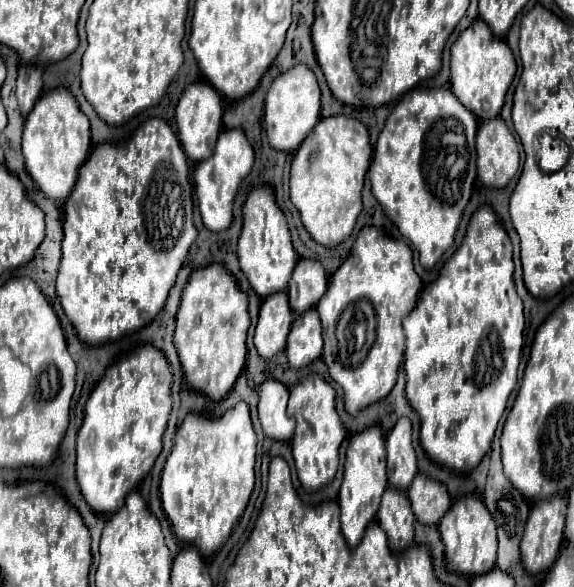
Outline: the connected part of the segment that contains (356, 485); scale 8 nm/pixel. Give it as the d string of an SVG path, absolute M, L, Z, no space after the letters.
M372 426L360 434L356 434L350 440L348 452L346 452L346 464L344 464L344 480L338 494L340 502L340 522L342 522L342 534L348 542L348 546L358 546L362 540L364 530L368 524L376 518L378 502L382 498L382 492L386 490L386 446L384 446L384 434L378 426Z

